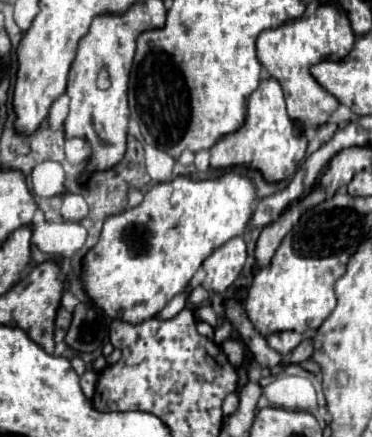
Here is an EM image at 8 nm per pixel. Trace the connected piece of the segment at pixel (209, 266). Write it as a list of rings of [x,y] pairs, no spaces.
[[[243,237],[229,239],[225,245],[215,249],[205,259],[203,269],[207,275],[203,279],[203,287],[219,293],[227,291],[233,285],[233,281],[239,277],[245,259],[247,259],[247,251]]]

